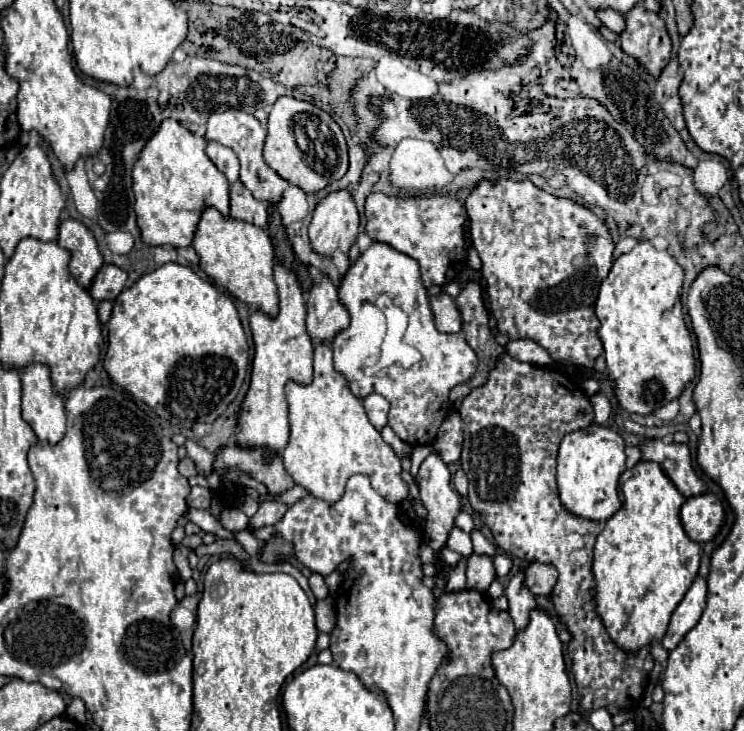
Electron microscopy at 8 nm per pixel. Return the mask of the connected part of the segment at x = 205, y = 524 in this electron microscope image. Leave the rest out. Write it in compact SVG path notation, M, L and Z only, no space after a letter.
M189 508L186 513L189 522L198 525L204 532L217 534L222 539L235 540L233 532L225 530L220 522L211 514L209 509Z

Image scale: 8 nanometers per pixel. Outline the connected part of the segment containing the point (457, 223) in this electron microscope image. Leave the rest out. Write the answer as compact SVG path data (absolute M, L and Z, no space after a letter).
M380 192L370 194L364 206L366 234L374 242L384 242L394 250L414 258L420 264L422 282L426 288L432 284L446 286L452 282L466 264L464 246L464 222L466 210L454 196L430 196L430 198L400 198L384 196Z

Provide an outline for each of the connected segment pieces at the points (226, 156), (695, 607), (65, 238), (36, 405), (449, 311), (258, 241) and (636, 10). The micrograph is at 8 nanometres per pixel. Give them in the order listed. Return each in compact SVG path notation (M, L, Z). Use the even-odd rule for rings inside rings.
M208 140L206 144L206 154L208 158L216 164L216 168L220 172L224 172L224 176L230 180L230 184L234 184L238 180L238 170L240 170L240 162L236 158L236 154L232 150L228 150L226 146L220 146L218 142Z
M698 576L670 618L668 632L662 638L662 646L666 650L676 648L680 640L686 636L686 632L698 624L704 606L706 606L706 578Z
M60 220L58 246L70 252L70 274L80 286L90 288L96 272L104 264L92 232L78 220Z
M30 364L22 372L22 418L32 426L42 444L58 444L66 434L64 398L54 392L48 366L44 364Z
M442 292L438 296L430 296L430 308L434 312L436 328L440 332L446 332L446 334L460 332L460 328L462 328L462 316L460 316L460 312L458 312L452 296L448 296L446 292Z
M206 208L196 236L194 250L200 256L200 268L234 298L244 302L252 310L260 310L268 316L278 314L278 288L274 284L274 250L266 230L252 224L224 218L216 208Z
M636 4L626 18L626 30L620 34L622 50L638 60L638 64L654 78L660 76L670 62L672 40L668 36L664 20L656 12L648 12L642 4Z

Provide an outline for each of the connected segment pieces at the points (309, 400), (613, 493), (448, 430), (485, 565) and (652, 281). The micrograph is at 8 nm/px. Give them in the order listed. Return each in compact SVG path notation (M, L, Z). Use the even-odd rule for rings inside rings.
M318 344L316 346L316 358L314 358L314 380L310 386L300 386L296 382L286 384L286 400L288 400L288 410L290 410L290 442L284 448L282 460L284 468L292 476L294 484L306 488L306 492L314 498L320 498L328 504L338 502L344 494L346 480L354 474L366 474L374 486L374 490L388 502L402 502L408 498L410 490L408 484L402 480L402 460L396 456L396 452L382 440L380 432L370 424L364 406L360 398L356 398L350 388L346 378L334 370L332 366L332 346Z
M592 424L586 430L570 432L564 436L558 450L556 480L558 480L560 502L574 516L604 522L612 514L616 514L622 506L618 494L618 478L624 470L626 470L626 454L624 454L624 440L620 438L620 434L598 424Z
M452 412L440 426L440 432L436 440L432 442L432 448L436 454L440 454L442 462L452 464L460 458L462 450L462 438L464 438L464 424L458 412Z
M472 554L472 556L468 556L466 578L468 578L468 588L470 590L486 592L488 586L490 586L490 582L496 578L492 558L484 556L484 554Z
M638 242L628 254L622 254L614 260L608 276L600 286L596 300L596 316L602 322L598 334L604 344L604 356L608 364L608 374L614 380L616 396L620 406L636 414L652 414L658 406L678 398L684 390L684 384L690 382L696 374L694 366L694 346L690 332L684 322L680 290L684 282L684 272L680 264L668 250L656 250L650 242Z

